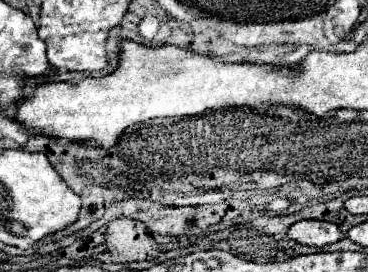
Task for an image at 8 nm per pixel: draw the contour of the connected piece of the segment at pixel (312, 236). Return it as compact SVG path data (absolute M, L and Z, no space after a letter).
M297 221L295 225L291 225L289 233L287 233L293 241L301 243L301 245L315 245L315 247L323 247L329 243L339 241L341 237L341 229L335 223L329 221Z

